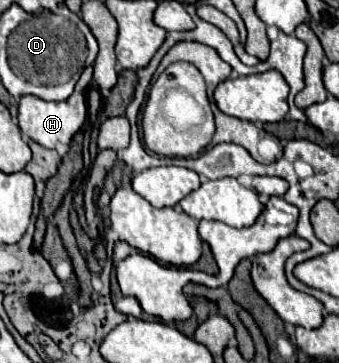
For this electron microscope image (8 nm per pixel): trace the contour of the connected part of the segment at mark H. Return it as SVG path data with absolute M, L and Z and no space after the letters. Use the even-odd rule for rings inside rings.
M91 66L85 68L75 86L75 92L65 100L65 102L45 102L41 98L33 98L33 96L23 96L19 100L19 128L21 134L29 136L31 140L39 142L41 146L49 149L58 149L61 146L61 156L65 156L69 150L69 142L73 138L73 134L81 128L81 124L85 122L85 114L87 114L87 106L85 106L85 88L91 82Z

